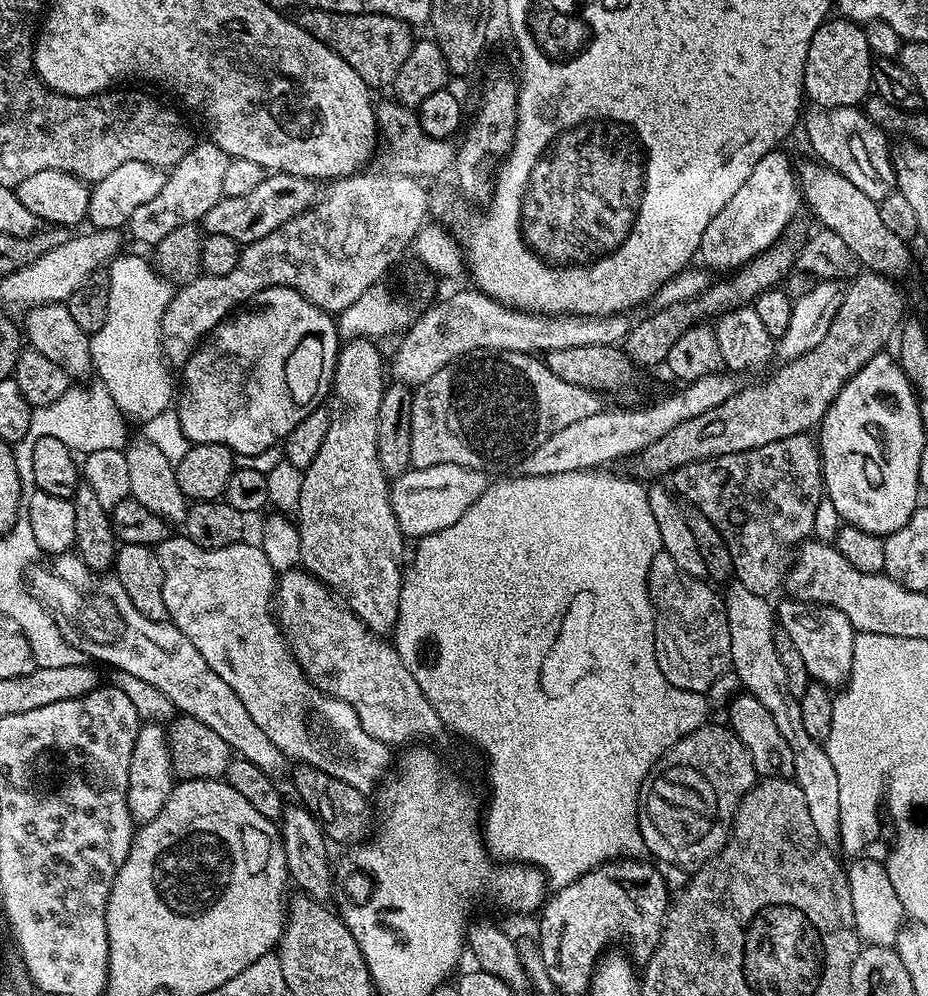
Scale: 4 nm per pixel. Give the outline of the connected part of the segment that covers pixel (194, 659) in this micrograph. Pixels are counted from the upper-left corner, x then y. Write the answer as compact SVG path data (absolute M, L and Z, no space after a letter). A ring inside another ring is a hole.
M56 554L51 557L49 564L37 563L30 572L30 591L41 604L47 608L54 618L62 638L70 646L74 646L79 652L83 652L85 657L101 660L104 664L109 664L112 668L121 668L128 676L133 676L136 680L141 680L144 684L153 684L170 703L177 709L177 713L198 718L198 722L206 722L210 730L215 730L231 746L233 753L237 757L254 762L258 770L269 774L277 774L286 765L286 758L266 738L264 731L250 718L246 711L246 706L242 706L242 698L206 666L206 658L194 650L194 642L182 634L168 620L151 620L146 618L146 614L141 614L130 602L126 590L122 590L122 582L116 579L115 575L95 572L90 570L90 566L78 554Z

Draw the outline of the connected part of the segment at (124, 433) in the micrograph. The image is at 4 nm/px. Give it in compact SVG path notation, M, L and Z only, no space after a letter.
M70 386L66 394L62 394L62 398L58 398L53 404L35 409L30 418L30 430L26 434L23 447L31 450L34 442L38 442L38 438L53 436L59 440L74 442L75 451L80 454L87 454L94 450L123 449L130 440L130 437L128 438L129 421L114 402L114 398L110 398L110 394L105 392L103 387L95 387Z

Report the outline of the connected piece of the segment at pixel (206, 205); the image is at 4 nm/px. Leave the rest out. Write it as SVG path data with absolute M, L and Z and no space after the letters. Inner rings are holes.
M193 143L186 158L173 164L165 175L162 190L158 190L156 197L150 198L150 202L134 210L126 225L127 231L132 231L132 236L138 243L154 246L162 242L166 234L178 230L178 226L203 221L206 210L210 210L210 206L214 206L214 202L218 202L224 195L222 182L229 159L230 157L214 143Z

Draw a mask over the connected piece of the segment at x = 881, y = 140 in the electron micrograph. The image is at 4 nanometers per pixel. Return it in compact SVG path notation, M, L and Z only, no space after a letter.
M817 107L803 117L802 132L808 135L808 144L812 147L811 155L819 163L834 169L838 174L850 178L866 198L877 202L885 200L896 191L896 175L892 169L889 133L876 125L875 120L864 115L859 107L822 108Z

